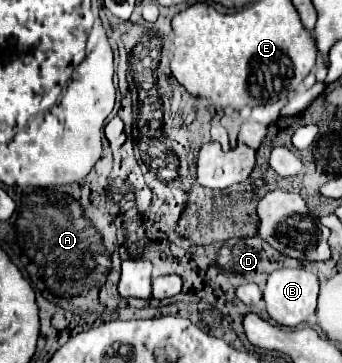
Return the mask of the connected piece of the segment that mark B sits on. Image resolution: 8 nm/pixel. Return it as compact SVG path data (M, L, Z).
M306 269L270 273L264 301L270 319L282 327L298 327L316 311L318 277Z

